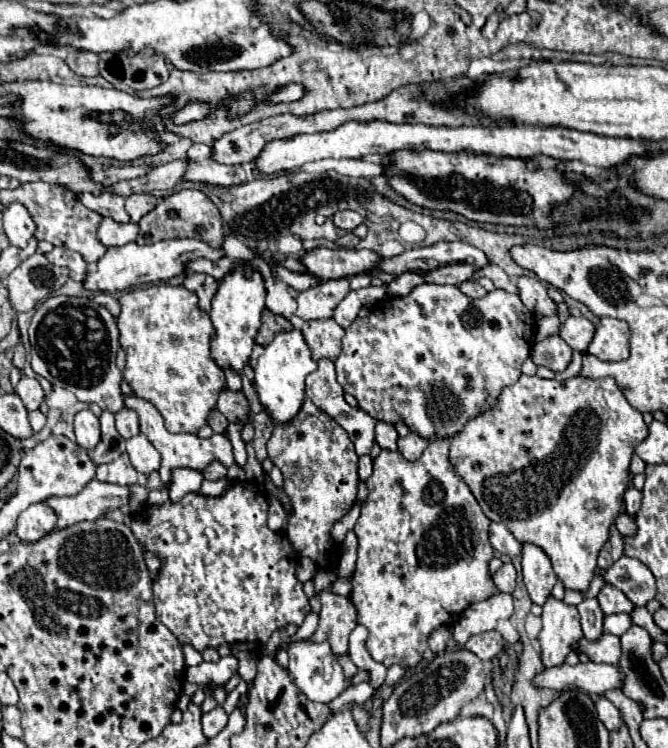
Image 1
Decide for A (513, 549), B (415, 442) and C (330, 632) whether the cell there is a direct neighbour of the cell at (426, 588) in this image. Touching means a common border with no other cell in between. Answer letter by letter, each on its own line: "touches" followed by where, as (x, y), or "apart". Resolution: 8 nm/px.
A: touches (489, 539)
B: touches (415, 459)
C: touches (355, 608)

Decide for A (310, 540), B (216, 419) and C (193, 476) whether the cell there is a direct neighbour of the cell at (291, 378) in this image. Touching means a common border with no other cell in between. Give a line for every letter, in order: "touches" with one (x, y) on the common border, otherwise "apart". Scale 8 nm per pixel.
A: touches (294, 416)
B: apart
C: apart

